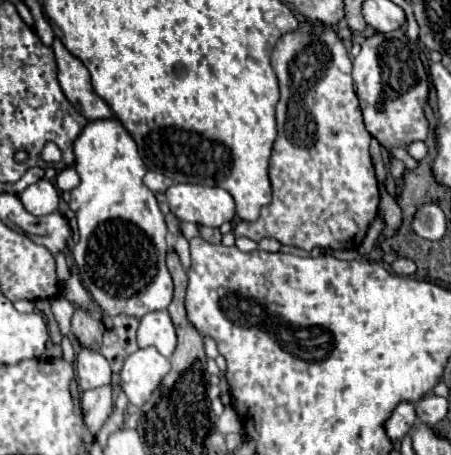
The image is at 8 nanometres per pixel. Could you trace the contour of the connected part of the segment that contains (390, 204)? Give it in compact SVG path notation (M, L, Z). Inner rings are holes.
M380 188L380 194L382 194L382 200L380 200L380 212L384 214L384 220L386 220L386 228L384 228L384 236L386 238L392 238L398 228L400 228L400 222L402 222L402 214L400 214L400 206L396 204L396 200L384 190Z

